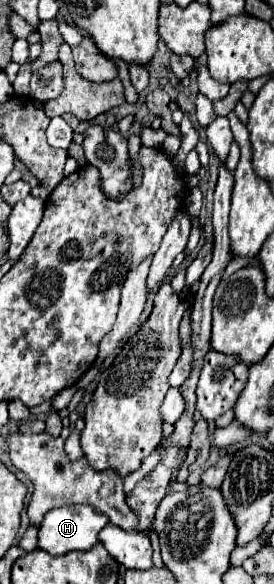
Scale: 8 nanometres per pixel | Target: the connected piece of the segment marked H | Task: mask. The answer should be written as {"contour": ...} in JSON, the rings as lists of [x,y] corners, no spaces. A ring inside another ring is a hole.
{"contour":[[[91,506],[53,508],[45,514],[37,548],[53,556],[61,556],[71,550],[91,550],[99,538],[99,530],[109,522],[103,514],[97,514]]]}

